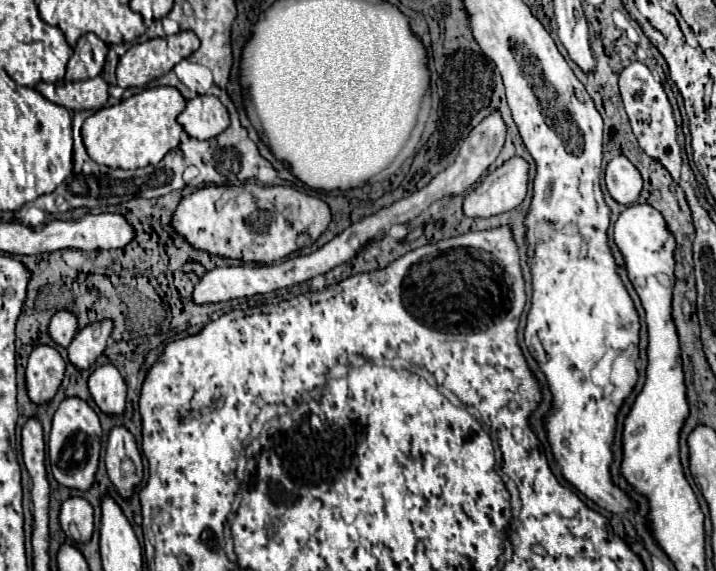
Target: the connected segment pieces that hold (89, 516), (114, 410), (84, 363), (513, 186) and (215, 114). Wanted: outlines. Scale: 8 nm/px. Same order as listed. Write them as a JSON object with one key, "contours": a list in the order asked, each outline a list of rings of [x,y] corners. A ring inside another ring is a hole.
{"contours":[[[[69,498],[61,506],[61,528],[77,544],[89,542],[95,530],[93,508],[85,498]]],[[[111,364],[97,368],[89,376],[89,390],[101,412],[109,416],[123,416],[127,404],[127,384],[119,370]]],[[[101,322],[91,324],[85,330],[79,330],[67,348],[69,362],[79,370],[89,370],[95,364],[95,360],[103,354],[111,328],[111,322]]],[[[511,158],[487,174],[463,202],[465,216],[497,216],[519,206],[527,194],[527,162]]],[[[205,94],[187,100],[187,106],[177,116],[177,122],[191,138],[209,140],[229,126],[229,114],[217,96]]]]}

